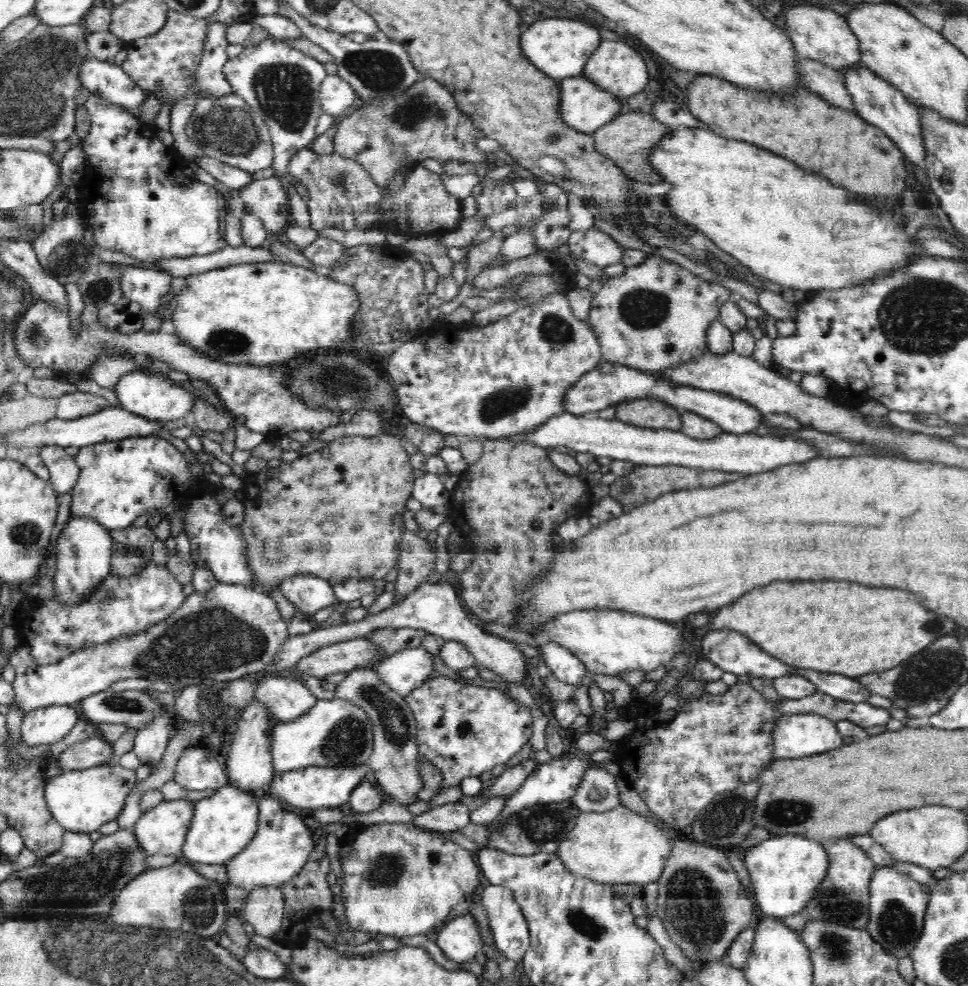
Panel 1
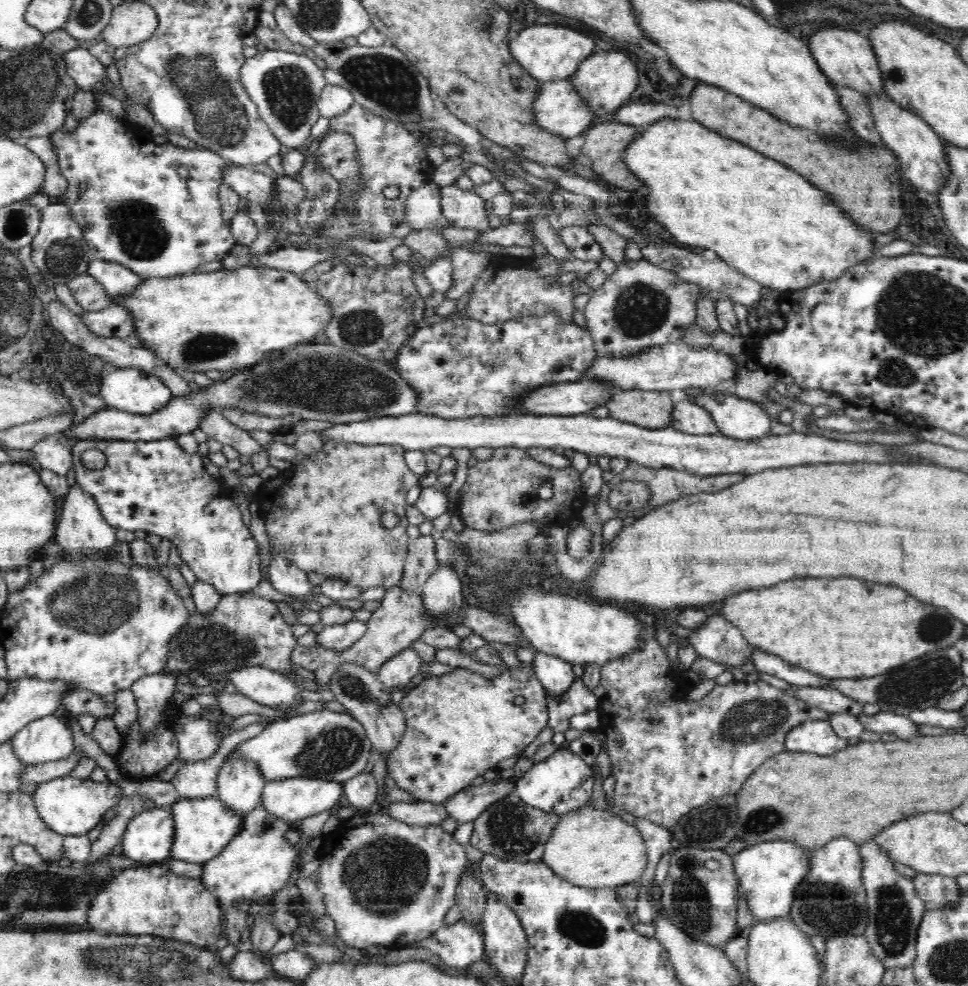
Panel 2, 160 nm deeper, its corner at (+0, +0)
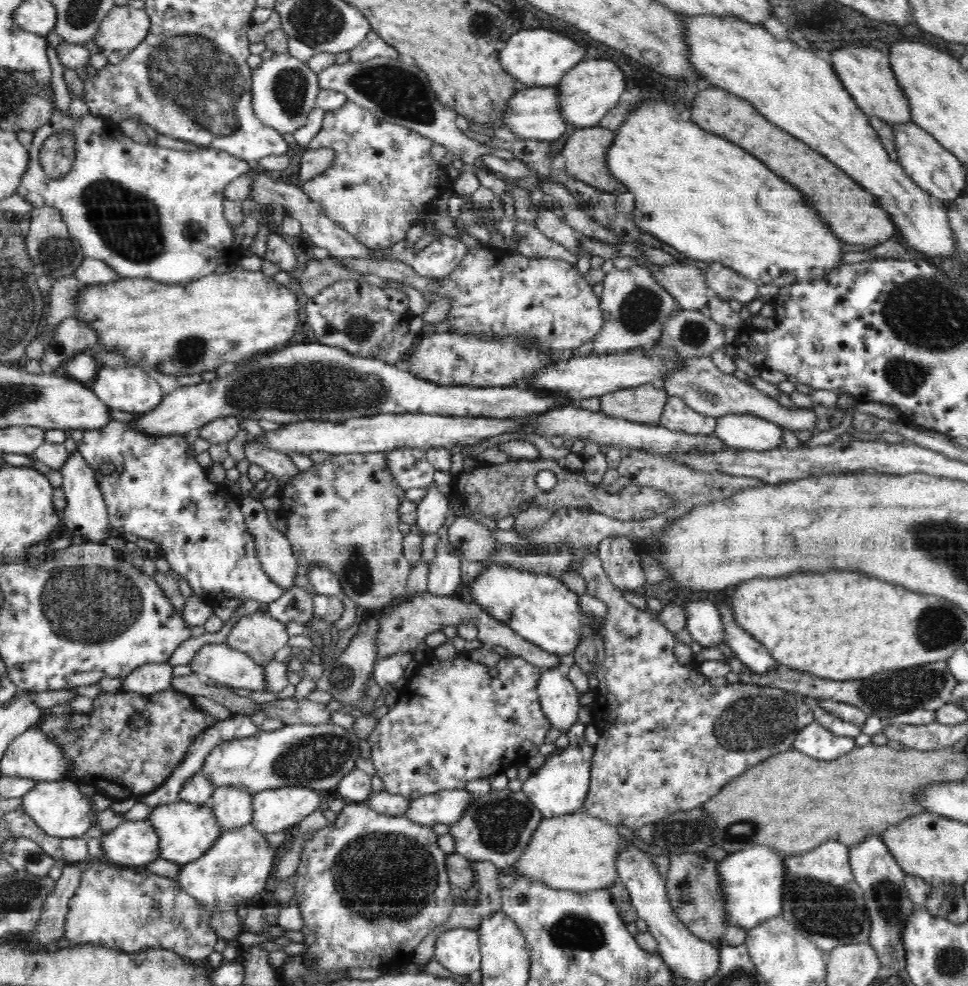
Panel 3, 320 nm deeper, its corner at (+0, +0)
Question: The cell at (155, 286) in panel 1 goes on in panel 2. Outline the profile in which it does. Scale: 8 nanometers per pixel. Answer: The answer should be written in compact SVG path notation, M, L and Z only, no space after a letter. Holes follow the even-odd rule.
M92 258L87 274L94 277L110 297L126 297L142 285L142 276L134 274L130 268L118 262L108 262Z

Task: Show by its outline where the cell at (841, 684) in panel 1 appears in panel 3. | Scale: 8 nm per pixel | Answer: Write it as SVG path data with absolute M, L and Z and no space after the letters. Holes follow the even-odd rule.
M729 600L716 604L716 606L720 611L722 627L726 631L726 646L736 655L737 660L750 667L754 673L766 674L776 670L779 664L770 656L770 652L758 640L752 638L751 634L736 626L735 618L732 618Z

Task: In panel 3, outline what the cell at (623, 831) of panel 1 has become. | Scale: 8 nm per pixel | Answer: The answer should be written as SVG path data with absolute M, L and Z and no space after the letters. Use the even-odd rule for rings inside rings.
M584 811L544 817L528 846L510 867L557 890L589 892L607 889L608 885L617 882L618 850L624 844L626 840L612 823Z

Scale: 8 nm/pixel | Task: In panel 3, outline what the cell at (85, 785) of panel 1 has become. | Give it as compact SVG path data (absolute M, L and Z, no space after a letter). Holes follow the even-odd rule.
M69 778L58 781L36 783L23 797L22 808L46 834L60 838L85 836L90 828L90 812L92 812L92 797L83 792L80 784Z

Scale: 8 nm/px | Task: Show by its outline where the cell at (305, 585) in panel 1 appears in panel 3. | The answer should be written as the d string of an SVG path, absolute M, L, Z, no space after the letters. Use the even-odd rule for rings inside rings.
M242 496L240 501L241 515L245 518L246 528L253 536L257 559L261 562L261 567L274 583L278 584L284 590L289 589L295 585L294 580L297 576L296 569L298 567L298 561L294 557L290 541L286 540L284 533L280 533L278 529L272 526L261 501L247 496Z

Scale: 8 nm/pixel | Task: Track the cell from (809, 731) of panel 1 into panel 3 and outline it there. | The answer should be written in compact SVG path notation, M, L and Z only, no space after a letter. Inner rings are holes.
M814 721L799 731L793 749L818 760L836 760L857 748L854 739L832 734L825 726Z

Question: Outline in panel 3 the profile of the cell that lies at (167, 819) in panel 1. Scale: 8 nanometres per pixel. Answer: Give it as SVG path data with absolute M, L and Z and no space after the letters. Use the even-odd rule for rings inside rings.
M146 816L142 820L122 821L114 830L104 833L101 841L107 862L126 867L145 867L149 862L160 859L160 838L156 827Z

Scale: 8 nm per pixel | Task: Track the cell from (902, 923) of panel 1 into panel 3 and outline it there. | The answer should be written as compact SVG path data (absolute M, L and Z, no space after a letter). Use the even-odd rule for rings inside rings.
M880 834L849 847L849 863L855 881L863 891L865 905L869 912L871 922L869 942L872 948L878 953L882 966L904 969L907 956L902 934L915 909L914 903L908 897L908 890L905 889L904 869L896 862Z

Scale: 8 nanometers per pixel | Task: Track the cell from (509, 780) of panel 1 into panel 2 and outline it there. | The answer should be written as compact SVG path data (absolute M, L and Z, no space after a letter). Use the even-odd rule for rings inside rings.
M512 773L504 774L503 779L505 781L501 783L493 780L481 786L470 785L457 792L448 801L441 802L441 805L446 809L447 816L458 824L473 821L491 804L515 790L518 779Z

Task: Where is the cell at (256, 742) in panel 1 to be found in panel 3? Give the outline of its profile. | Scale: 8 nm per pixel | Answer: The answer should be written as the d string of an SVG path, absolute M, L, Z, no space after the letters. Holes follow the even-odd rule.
M220 786L214 789L209 805L216 811L222 832L251 822L253 796L241 786Z

